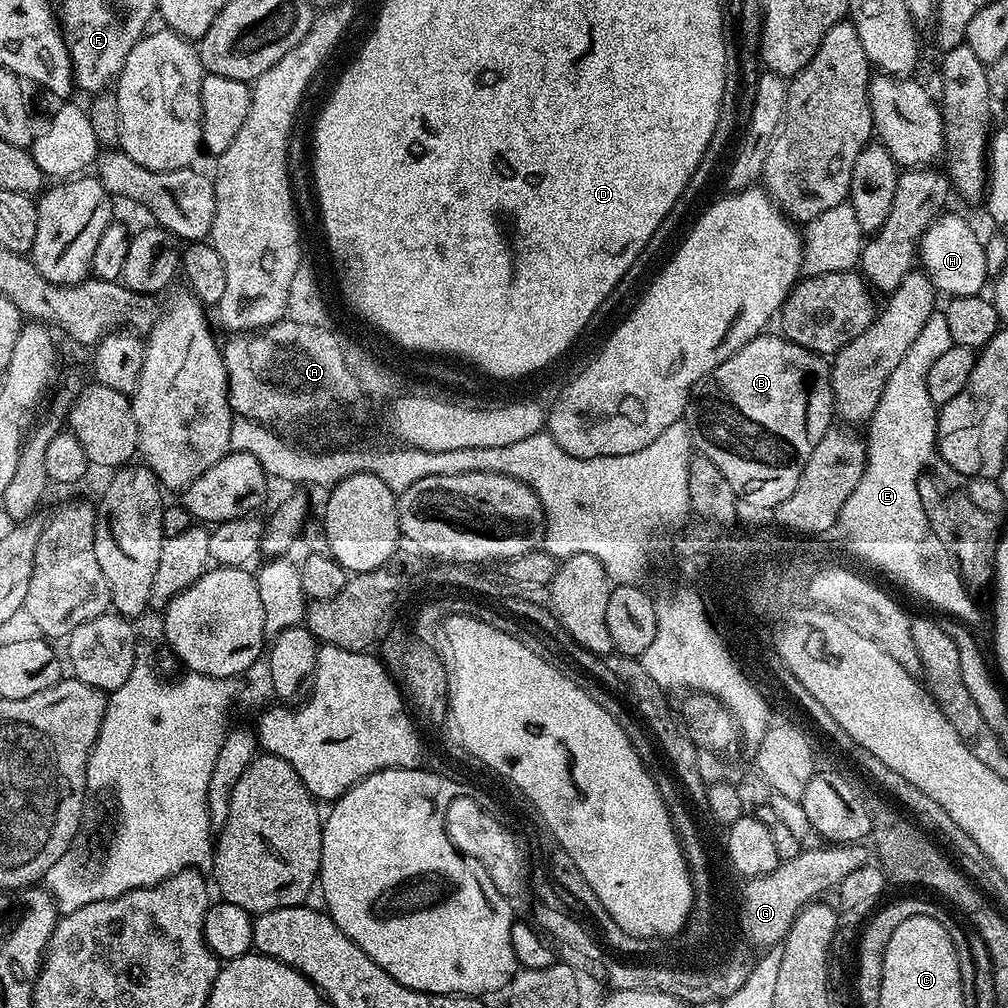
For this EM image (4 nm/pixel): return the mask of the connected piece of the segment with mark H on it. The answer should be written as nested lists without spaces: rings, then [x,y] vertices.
[[[941,214],[937,216],[935,222],[922,234],[918,245],[919,267],[928,273],[928,277],[932,279],[932,287],[936,289],[937,293],[944,295],[945,292],[945,297],[979,296],[985,291],[990,280],[984,254],[984,240],[981,237],[976,237],[975,230],[962,217],[948,215]]]

